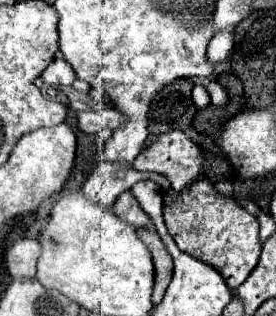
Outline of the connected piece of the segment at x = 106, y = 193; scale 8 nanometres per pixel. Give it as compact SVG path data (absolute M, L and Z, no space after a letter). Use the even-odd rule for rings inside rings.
M99 159L92 171L92 175L86 179L82 191L96 201L102 207L112 207L116 197L130 189L138 179L152 179L163 190L170 190L168 179L157 173L140 173L132 165L130 167L118 167L118 163L108 163L106 159Z

